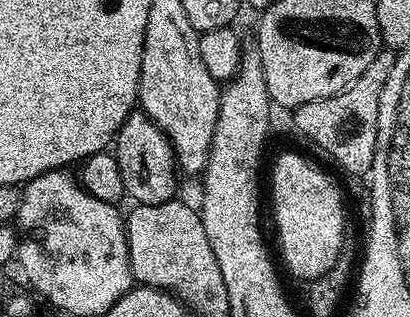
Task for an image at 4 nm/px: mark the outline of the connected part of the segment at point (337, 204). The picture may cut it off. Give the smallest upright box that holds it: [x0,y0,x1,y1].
[270,152,346,282]

